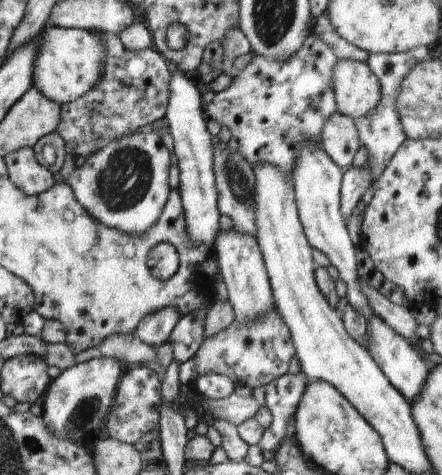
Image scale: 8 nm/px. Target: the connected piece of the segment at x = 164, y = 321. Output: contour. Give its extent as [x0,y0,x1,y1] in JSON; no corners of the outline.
[134,307,180,347]

